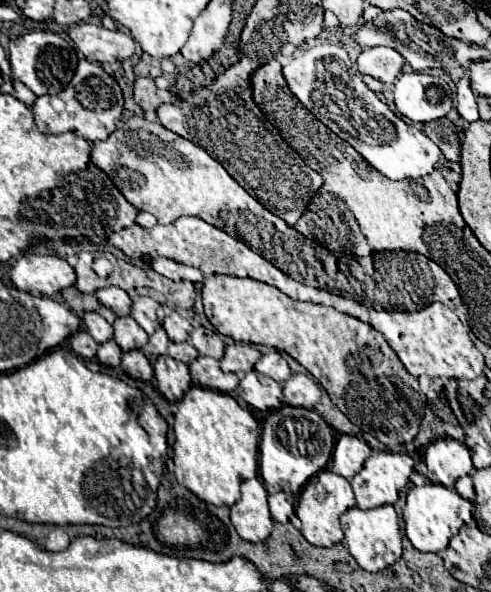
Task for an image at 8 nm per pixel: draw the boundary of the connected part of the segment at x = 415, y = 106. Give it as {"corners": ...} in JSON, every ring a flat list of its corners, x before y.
{"corners":[[405,72,395,82,395,106,411,122,431,122,447,116,453,108,449,84,431,74]]}

